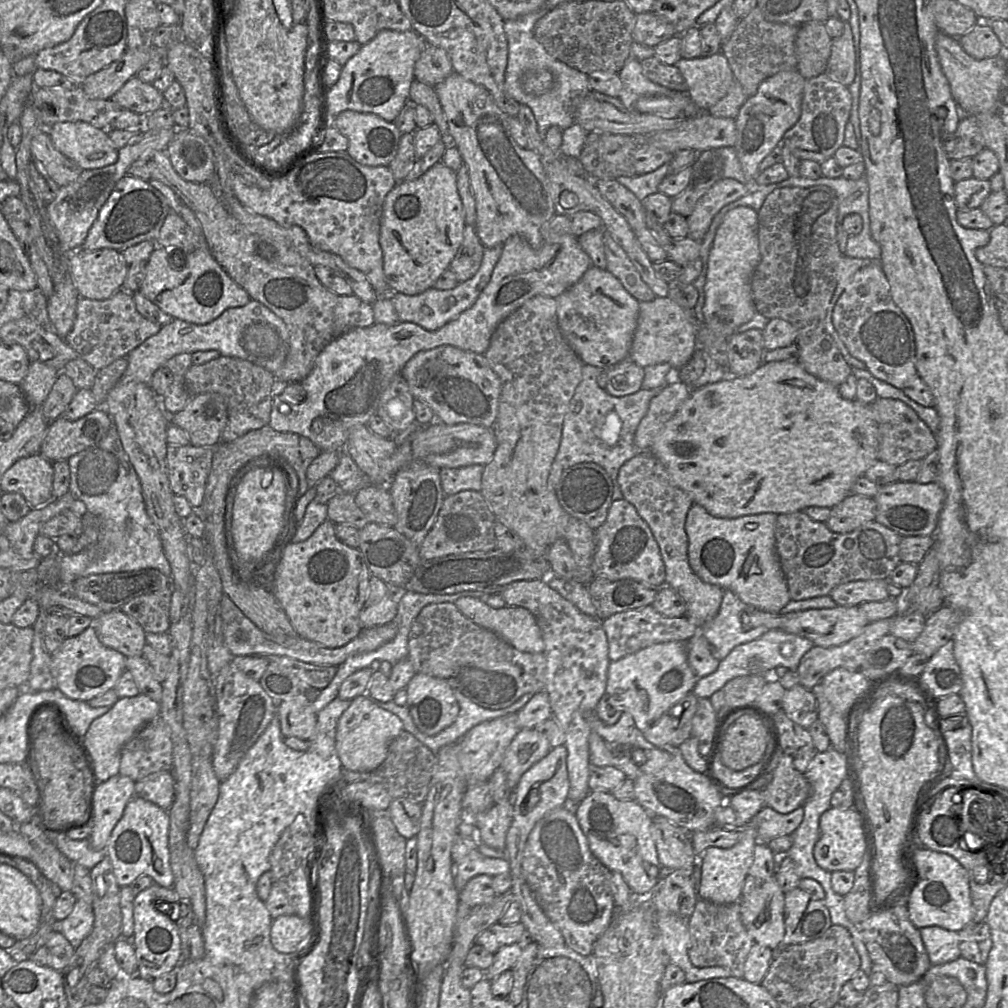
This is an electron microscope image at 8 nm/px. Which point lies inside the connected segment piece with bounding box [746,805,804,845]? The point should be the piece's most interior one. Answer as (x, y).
(769, 824)

